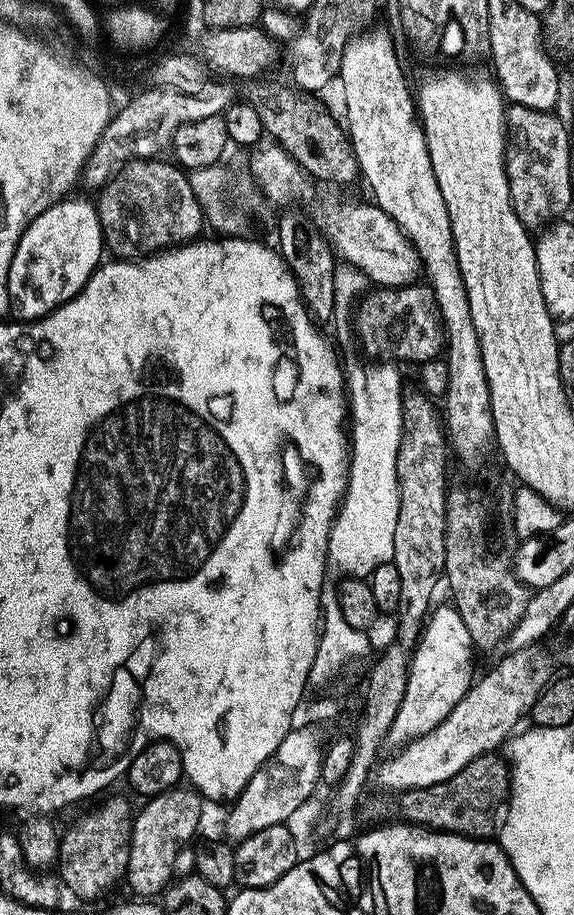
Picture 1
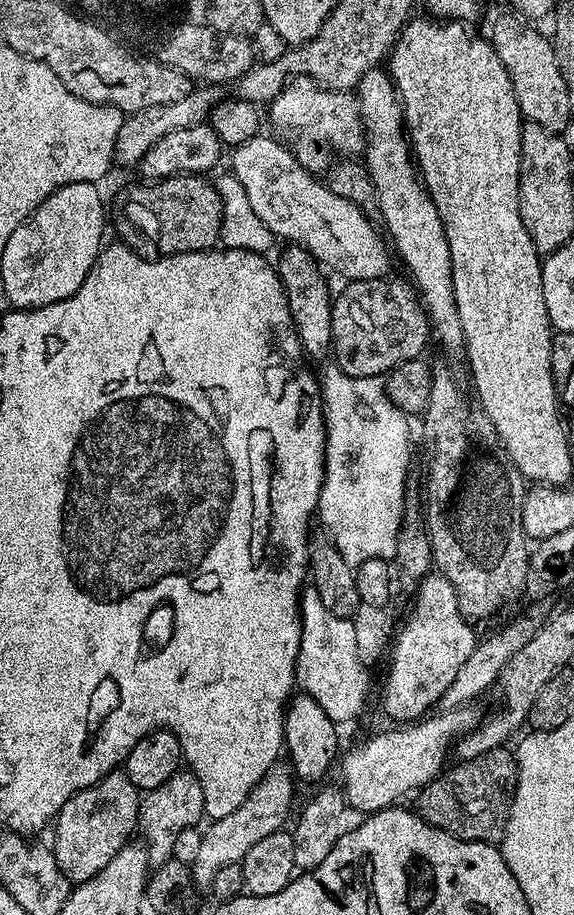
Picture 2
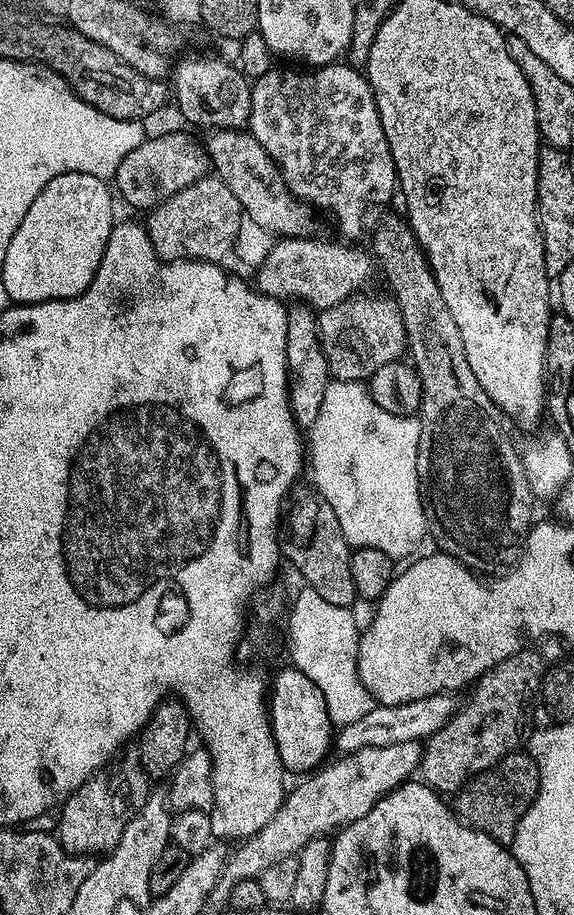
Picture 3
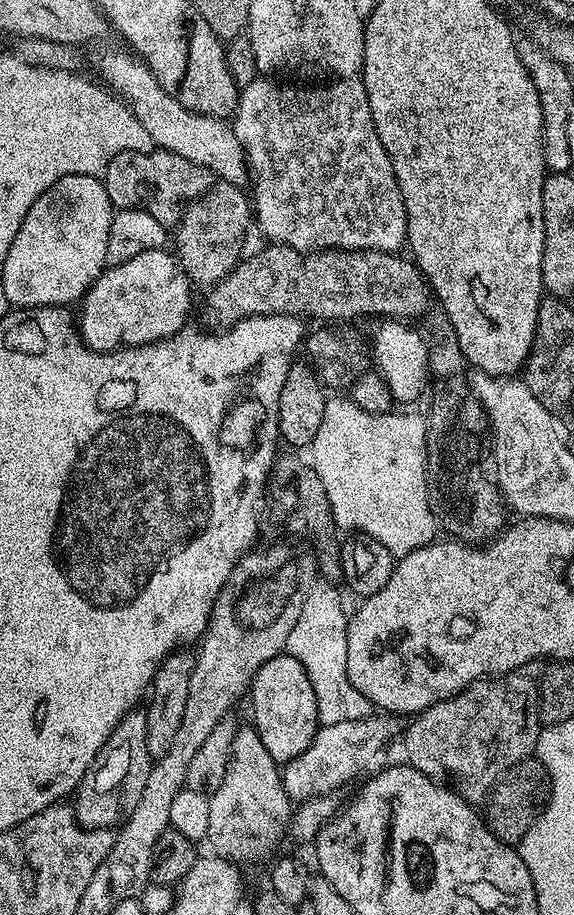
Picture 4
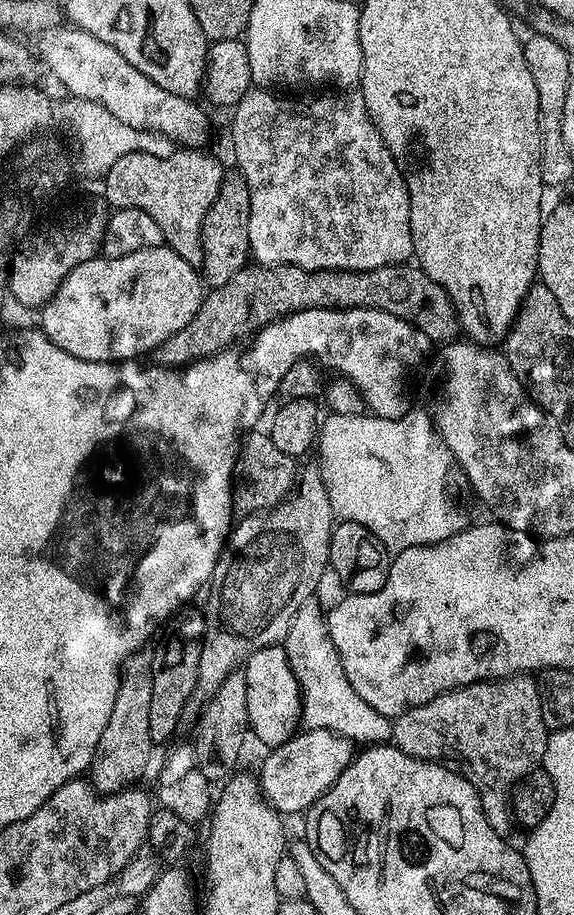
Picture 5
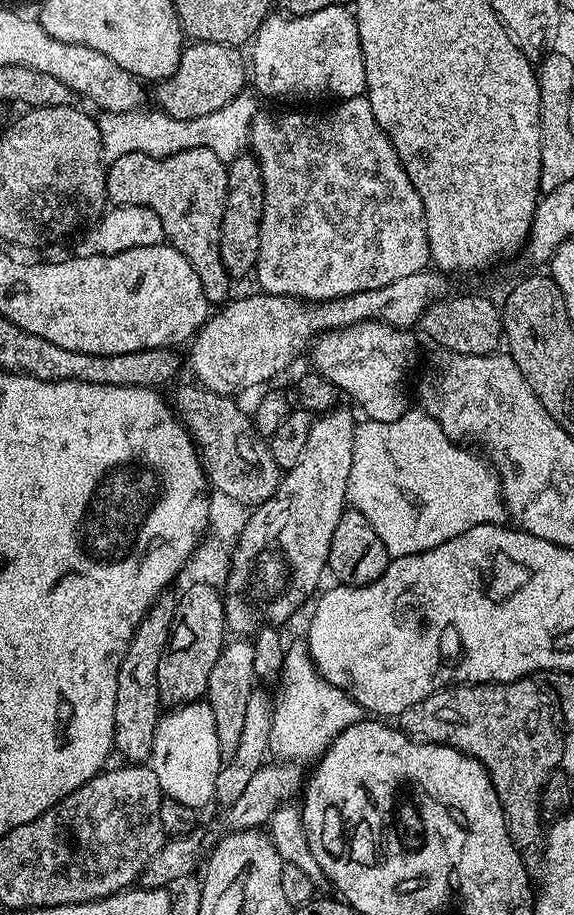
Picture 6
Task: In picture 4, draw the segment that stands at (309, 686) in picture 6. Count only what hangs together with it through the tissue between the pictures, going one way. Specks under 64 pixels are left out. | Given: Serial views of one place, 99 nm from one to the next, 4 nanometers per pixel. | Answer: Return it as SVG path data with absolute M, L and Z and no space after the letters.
M328 582L312 585L310 594L306 594L306 602L302 602L302 614L298 614L294 630L290 630L286 649L306 670L317 698L321 725L362 719L374 712L374 705L362 694L358 694L358 690L354 690L354 682L350 682L346 674L349 617L342 610L341 593L332 588L335 587Z

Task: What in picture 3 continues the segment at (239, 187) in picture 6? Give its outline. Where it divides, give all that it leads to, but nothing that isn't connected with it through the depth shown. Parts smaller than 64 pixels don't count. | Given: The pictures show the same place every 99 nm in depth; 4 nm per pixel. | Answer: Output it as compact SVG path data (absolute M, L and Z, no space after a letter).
M215 174L204 176L198 182L186 186L186 190L174 194L169 200L158 205L157 208L151 209L147 216L148 237L157 256L164 262L169 260L223 261L223 256L226 254L228 256L233 251L236 237L242 231L242 224L240 224L242 213L238 198L234 198L230 186L226 186L226 182L222 182L220 177Z

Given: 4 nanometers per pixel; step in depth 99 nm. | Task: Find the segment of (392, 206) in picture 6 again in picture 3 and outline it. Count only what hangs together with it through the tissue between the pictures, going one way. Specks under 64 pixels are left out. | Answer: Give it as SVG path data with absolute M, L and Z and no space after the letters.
M344 62L300 71L304 72L288 72L280 77L276 70L271 70L254 80L247 131L278 165L284 185L297 200L332 216L342 235L360 236L364 227L365 232L369 227L368 211L390 203L392 195L395 197L398 192L394 158L382 130L372 88L363 71L355 72Z

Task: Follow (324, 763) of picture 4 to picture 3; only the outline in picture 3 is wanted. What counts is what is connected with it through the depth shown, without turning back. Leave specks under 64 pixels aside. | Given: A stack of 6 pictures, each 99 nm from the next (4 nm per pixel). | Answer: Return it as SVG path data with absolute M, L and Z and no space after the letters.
M439 692L413 702L375 705L370 713L356 722L343 725L335 735L334 744L338 752L347 754L370 746L394 745L396 742L420 742L427 740L456 714L460 705L457 695Z

